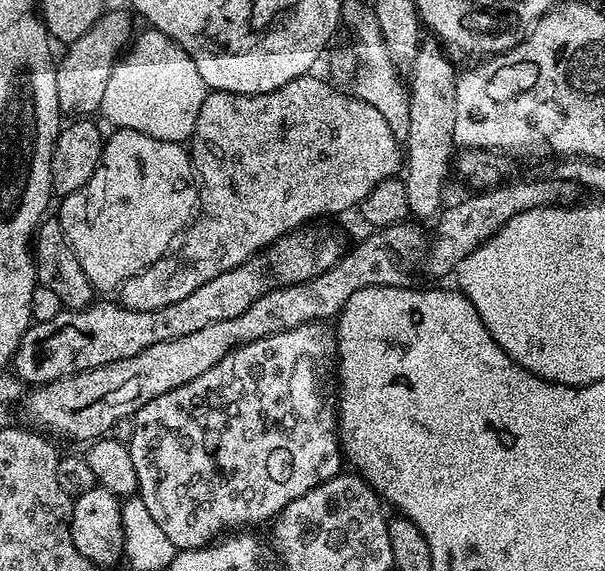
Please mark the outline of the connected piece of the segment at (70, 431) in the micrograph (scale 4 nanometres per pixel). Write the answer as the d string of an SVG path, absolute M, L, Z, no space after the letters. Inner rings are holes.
M564 180L509 182L471 193L474 194L471 198L455 206L447 205L437 215L438 227L434 230L434 243L427 258L426 234L420 227L413 226L418 224L403 220L392 226L377 227L363 242L356 243L351 250L349 247L341 260L320 276L270 290L257 298L247 310L240 312L240 316L232 316L232 320L216 320L216 324L204 324L204 328L188 332L188 336L176 336L176 340L152 344L152 348L144 348L136 352L136 356L128 356L128 360L116 360L100 368L47 382L45 386L34 386L24 398L26 414L32 421L39 422L43 431L51 430L46 431L51 435L97 440L111 433L116 420L133 416L141 406L148 404L148 400L156 400L156 396L164 396L164 392L172 392L172 388L180 388L188 384L188 380L204 376L208 368L220 364L220 360L224 360L224 356L237 346L291 330L305 322L337 319L352 292L373 286L405 286L408 282L406 269L418 270L425 262L432 277L442 278L461 264L477 246L484 245L501 226L508 224L512 216L532 208L573 203L577 199L574 197L580 193L577 183Z

